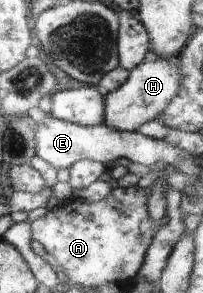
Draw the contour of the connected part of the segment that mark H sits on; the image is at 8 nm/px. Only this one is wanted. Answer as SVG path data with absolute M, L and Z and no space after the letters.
M159 57L132 68L123 86L110 94L105 94L104 125L114 130L134 132L142 124L159 119L170 104L170 100L178 93L181 78L182 74L175 61Z

